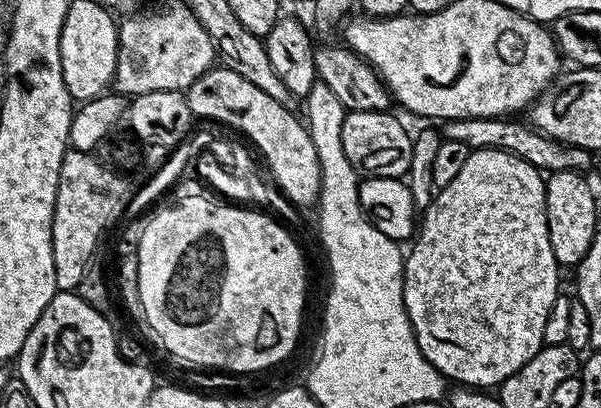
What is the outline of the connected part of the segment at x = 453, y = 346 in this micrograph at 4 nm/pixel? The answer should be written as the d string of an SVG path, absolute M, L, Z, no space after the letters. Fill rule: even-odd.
M477 148L472 151L470 158L466 158L461 172L451 180L450 186L439 189L433 195L431 204L419 221L418 235L411 241L412 249L407 249L404 258L404 308L408 312L412 333L416 336L422 354L440 371L440 375L449 381L458 380L454 382L464 386L475 386L480 390L491 389L493 386L499 386L506 378L510 378L510 374L514 374L522 366L526 366L526 362L530 362L530 358L534 358L534 354L538 354L538 350L545 345L546 314L550 314L550 306L554 306L556 297L561 291L561 269L554 258L554 250L550 250L545 183L545 177L540 169L530 166L530 162L506 150Z

